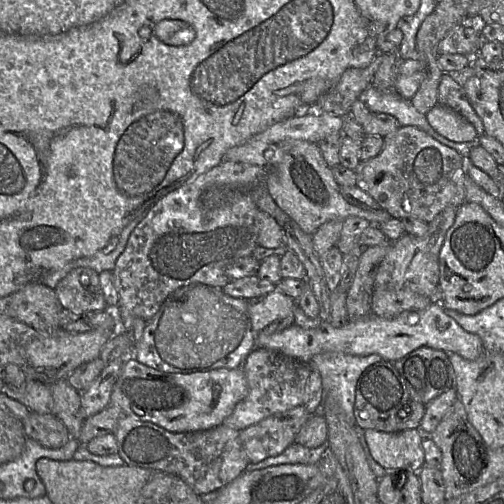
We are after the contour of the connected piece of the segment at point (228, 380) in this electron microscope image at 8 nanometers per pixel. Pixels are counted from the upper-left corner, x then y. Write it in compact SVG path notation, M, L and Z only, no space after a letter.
M129 355L113 386L110 404L118 407L125 415L152 422L170 432L194 432L209 430L223 424L247 394L248 383L242 367L218 368L190 374L168 373L148 367L137 361L133 355Z

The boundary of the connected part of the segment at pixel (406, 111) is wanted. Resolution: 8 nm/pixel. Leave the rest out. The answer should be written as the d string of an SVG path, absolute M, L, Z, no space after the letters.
M373 85L369 86L359 99L371 113L386 113L397 119L400 126L415 126L440 143L455 149L464 158L469 158L471 149L479 145L479 140L470 142L454 142L437 133L428 123L426 115L417 111L411 101L404 99L396 92L381 92Z

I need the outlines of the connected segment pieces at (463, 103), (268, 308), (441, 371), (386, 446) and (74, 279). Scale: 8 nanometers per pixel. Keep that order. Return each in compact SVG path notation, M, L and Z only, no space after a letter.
M443 73L438 87L438 104L449 107L470 122L478 136L485 133L484 124L468 100L465 89L449 74Z
M279 290L265 295L258 302L248 300L253 331L258 334L276 320L292 314L296 306L297 301Z
M420 347L393 363L411 396L424 405L456 386L454 369L443 350Z
M373 429L364 431L364 436L374 460L387 471L415 472L425 464L425 454L422 448L422 439L430 434L423 434L419 429L401 432L381 432Z
M88 267L69 272L58 283L55 293L62 307L75 313L104 311L108 308L99 273Z

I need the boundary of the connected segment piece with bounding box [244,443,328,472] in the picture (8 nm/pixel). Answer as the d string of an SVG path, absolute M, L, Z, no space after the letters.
M293 443L278 456L266 458L258 463L249 464L244 472L260 470L269 466L281 464L317 464L324 453L328 451L328 445L322 445L317 448L306 448Z

